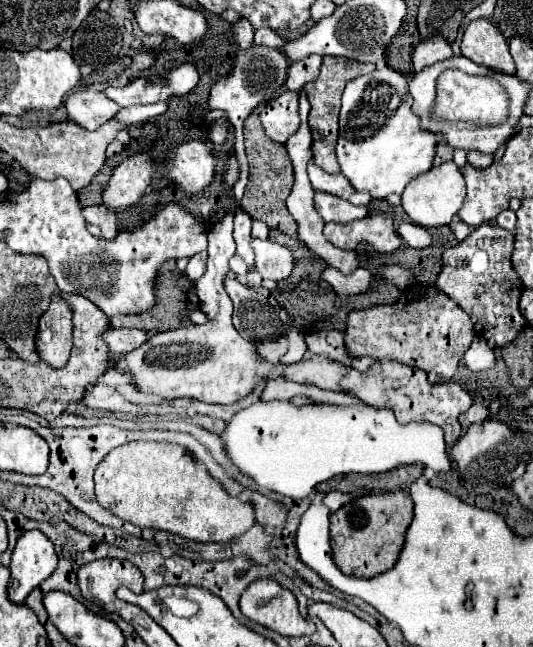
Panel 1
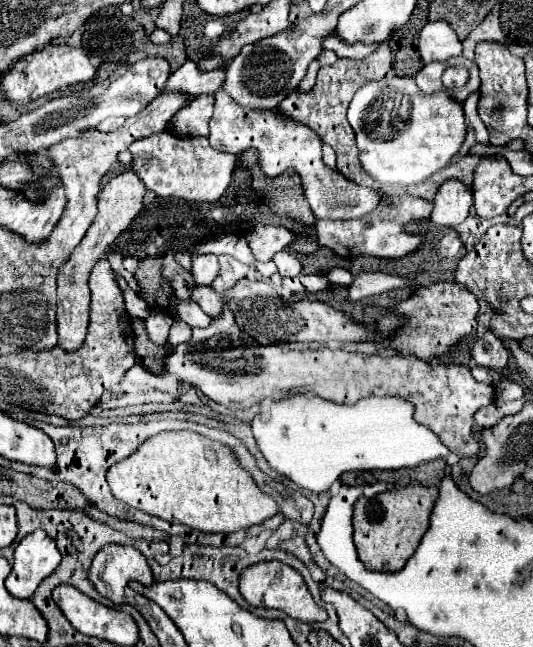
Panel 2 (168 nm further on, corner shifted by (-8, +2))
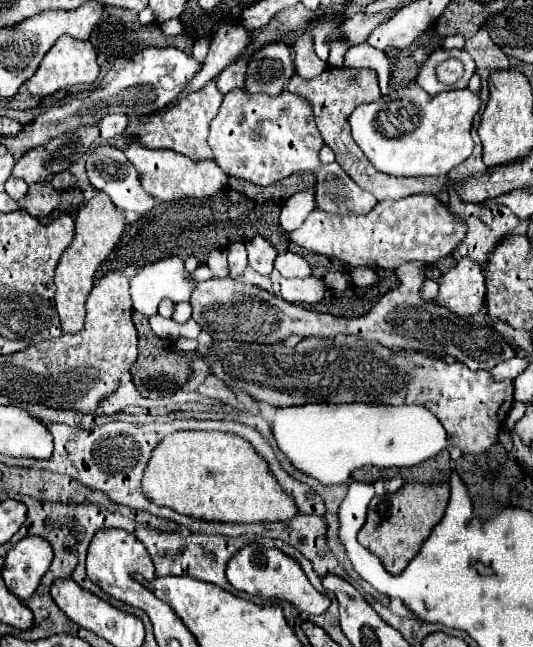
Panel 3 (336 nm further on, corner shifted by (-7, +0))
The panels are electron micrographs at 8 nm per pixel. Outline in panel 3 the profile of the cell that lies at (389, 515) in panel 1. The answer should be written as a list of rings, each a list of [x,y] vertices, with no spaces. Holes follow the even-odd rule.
[[[409,482],[395,494],[375,496],[369,504],[367,522],[359,532],[359,542],[369,548],[375,556],[379,556],[385,568],[391,574],[401,574],[405,566],[415,558],[421,550],[423,542],[431,534],[433,526],[443,518],[443,512],[449,502],[449,484],[417,484]]]

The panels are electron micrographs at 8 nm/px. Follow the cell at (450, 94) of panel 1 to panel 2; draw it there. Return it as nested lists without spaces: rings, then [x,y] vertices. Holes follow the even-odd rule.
[[[452,66],[452,68],[446,68],[444,74],[442,74],[442,82],[444,86],[448,86],[450,90],[456,90],[460,86],[464,86],[468,82],[468,72],[462,68],[462,66]]]

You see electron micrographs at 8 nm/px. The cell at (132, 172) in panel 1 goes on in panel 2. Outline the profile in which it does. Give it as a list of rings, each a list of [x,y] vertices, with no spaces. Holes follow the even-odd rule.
[[[126,170],[118,176],[114,176],[98,194],[98,214],[88,228],[82,242],[74,248],[70,260],[60,268],[58,272],[58,346],[66,352],[74,352],[82,346],[86,338],[88,328],[88,310],[90,310],[90,288],[88,288],[88,276],[94,268],[94,264],[104,256],[106,248],[118,238],[120,232],[124,232],[132,220],[142,210],[142,200],[146,194],[146,186],[140,182],[138,174],[134,170]]]

